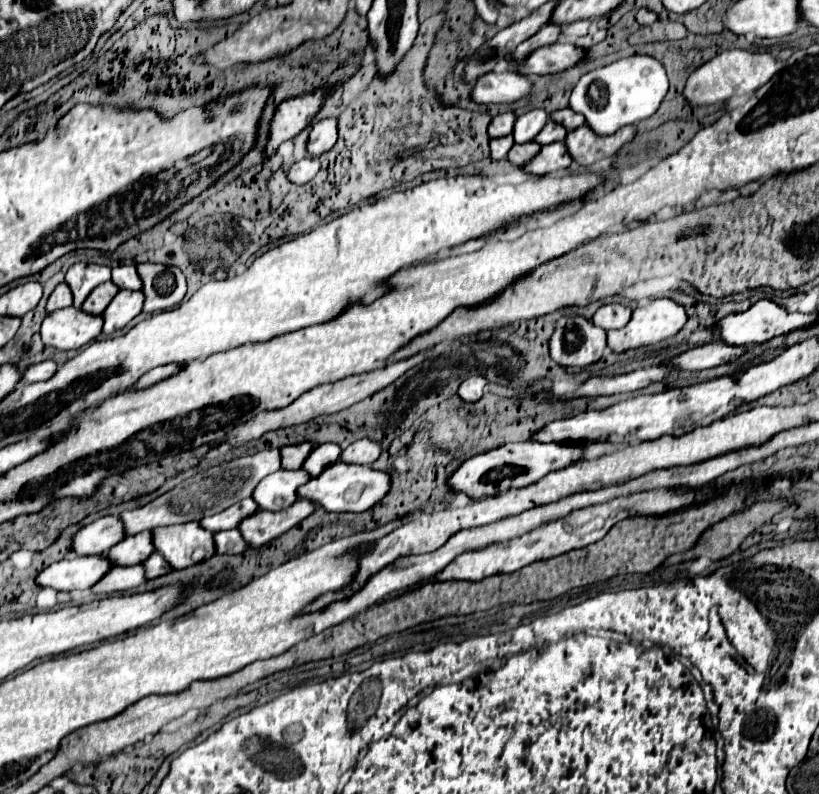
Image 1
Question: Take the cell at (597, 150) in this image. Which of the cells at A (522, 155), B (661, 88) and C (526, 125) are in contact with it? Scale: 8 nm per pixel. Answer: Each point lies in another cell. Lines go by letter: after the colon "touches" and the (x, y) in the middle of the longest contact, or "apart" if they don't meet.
A: apart
B: touches (606, 134)
C: apart

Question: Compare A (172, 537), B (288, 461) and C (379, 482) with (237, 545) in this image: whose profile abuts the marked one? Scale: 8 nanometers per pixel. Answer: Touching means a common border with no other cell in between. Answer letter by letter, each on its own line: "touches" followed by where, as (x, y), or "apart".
A: touches (214, 542)
B: apart
C: apart

